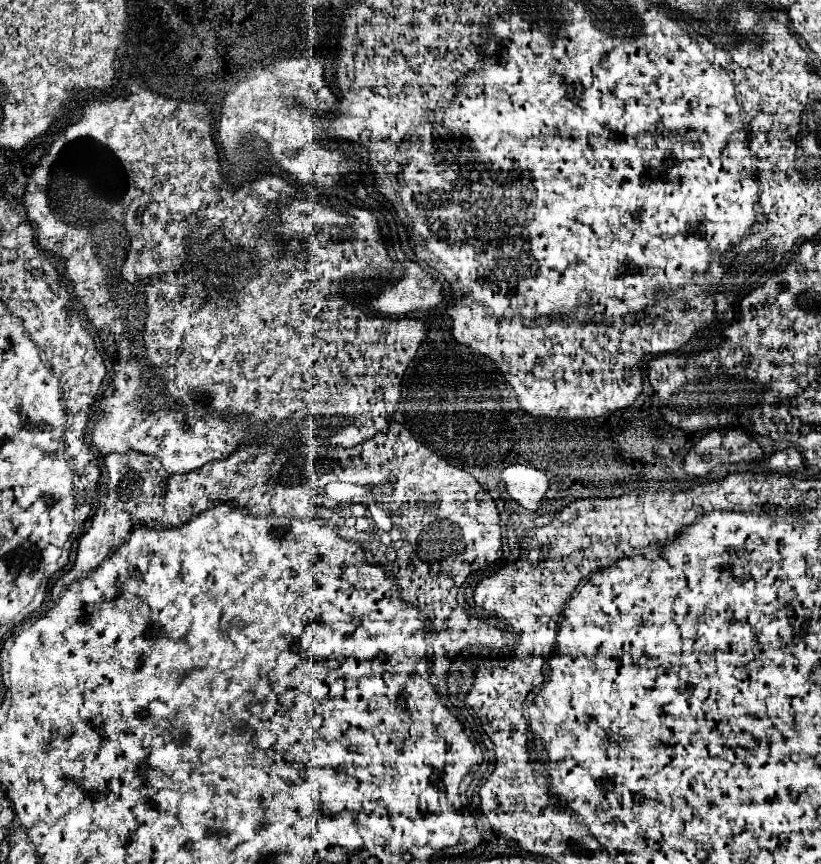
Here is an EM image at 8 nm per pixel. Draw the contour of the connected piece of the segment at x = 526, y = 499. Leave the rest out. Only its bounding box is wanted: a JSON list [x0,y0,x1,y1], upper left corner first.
[503,465,549,511]

